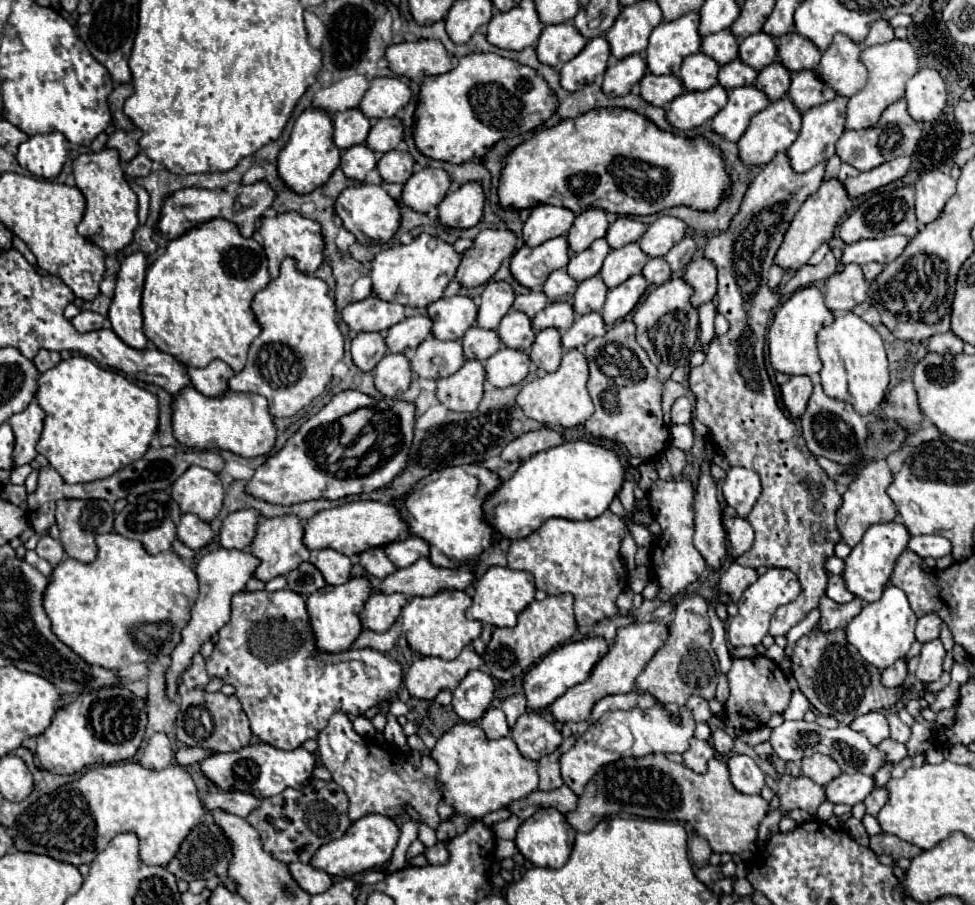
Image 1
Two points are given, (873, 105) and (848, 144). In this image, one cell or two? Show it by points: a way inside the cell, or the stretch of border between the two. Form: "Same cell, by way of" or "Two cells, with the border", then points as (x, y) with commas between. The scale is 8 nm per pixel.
Two cells, with the border (846, 129), (864, 130), (876, 126), (885, 108), (904, 99)

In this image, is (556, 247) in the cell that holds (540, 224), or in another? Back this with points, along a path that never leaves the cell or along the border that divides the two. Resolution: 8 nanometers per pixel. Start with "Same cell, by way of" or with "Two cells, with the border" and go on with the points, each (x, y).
Two cells, with the border (525, 246), (534, 248), (543, 244), (543, 242), (547, 242), (547, 240), (551, 240), (551, 238), (566, 237)

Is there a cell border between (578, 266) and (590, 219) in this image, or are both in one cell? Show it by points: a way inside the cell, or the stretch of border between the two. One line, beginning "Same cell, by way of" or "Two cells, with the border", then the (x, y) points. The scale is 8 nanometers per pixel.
Two cells, with the border (571, 254), (578, 254), (579, 252), (583, 252), (583, 250), (589, 248), (589, 246), (591, 246), (591, 244), (595, 242), (595, 240), (605, 237)

